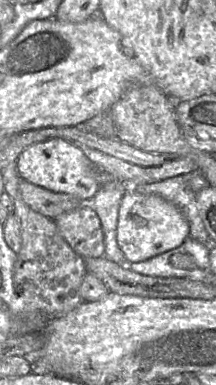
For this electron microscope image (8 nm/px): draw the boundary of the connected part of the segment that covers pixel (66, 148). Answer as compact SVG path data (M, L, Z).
M52 138L27 147L16 161L19 176L40 187L56 193L70 194L91 201L100 188L97 168L91 160L72 143Z

